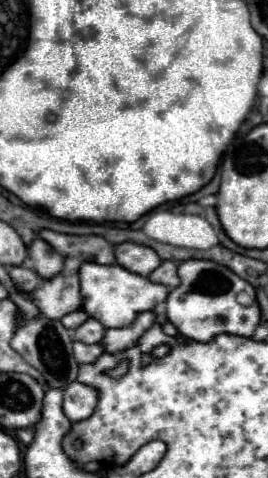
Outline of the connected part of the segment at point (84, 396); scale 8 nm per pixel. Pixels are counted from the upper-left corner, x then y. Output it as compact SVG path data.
M73 382L63 390L63 412L71 422L89 418L97 406L97 390L81 382Z

